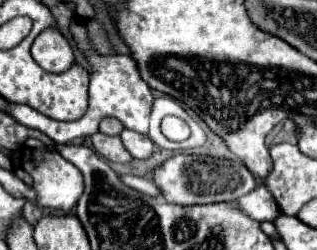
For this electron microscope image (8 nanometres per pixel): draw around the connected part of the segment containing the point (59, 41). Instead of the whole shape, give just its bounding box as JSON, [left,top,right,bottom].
[31,29,75,73]

